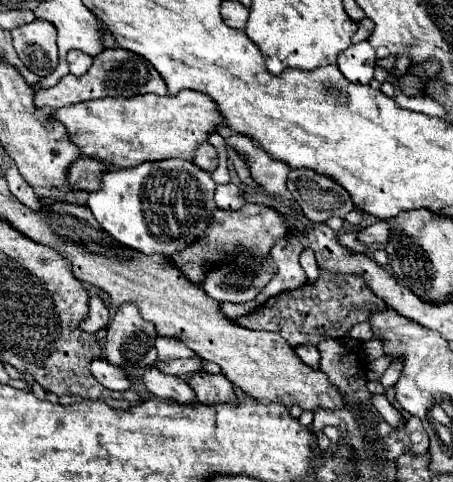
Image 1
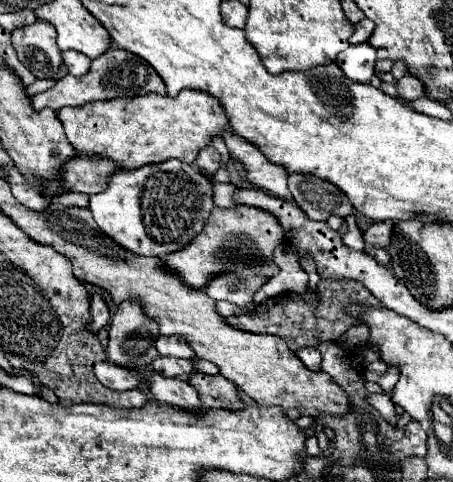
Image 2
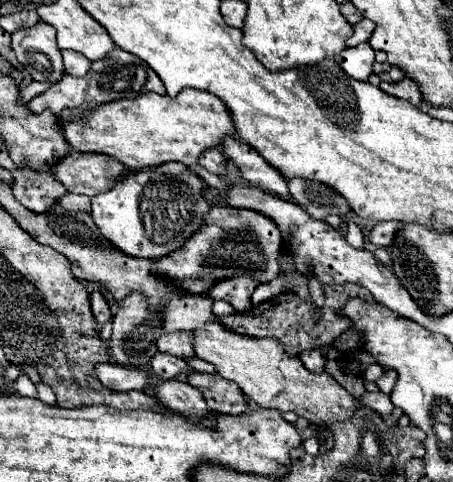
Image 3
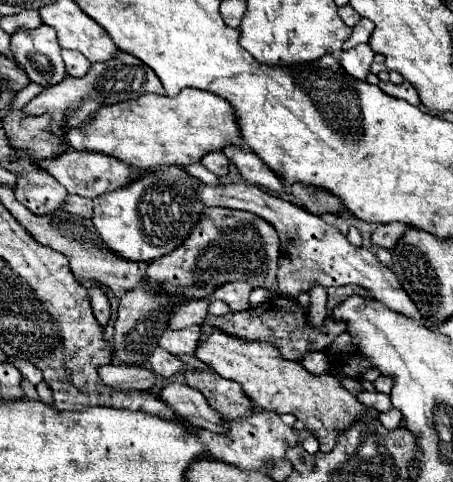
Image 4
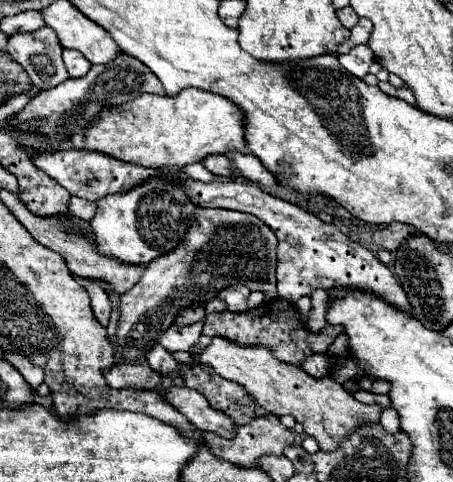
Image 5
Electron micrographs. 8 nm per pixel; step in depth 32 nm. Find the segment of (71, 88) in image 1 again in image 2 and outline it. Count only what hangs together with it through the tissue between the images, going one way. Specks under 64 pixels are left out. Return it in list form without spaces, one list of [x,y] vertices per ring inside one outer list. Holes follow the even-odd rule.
[[[110,48],[102,56],[94,58],[88,74],[84,74],[80,78],[76,78],[72,74],[60,78],[50,90],[36,94],[32,98],[32,104],[36,110],[42,110],[46,106],[50,106],[52,110],[60,110],[64,106],[80,106],[80,104],[94,102],[94,100],[110,100],[110,98],[124,98],[124,96],[132,98],[132,96],[140,96],[140,94],[148,94],[148,92],[156,92],[162,96],[166,94],[166,86],[164,86],[162,78],[154,72],[154,68],[132,52],[126,52],[120,48]]]

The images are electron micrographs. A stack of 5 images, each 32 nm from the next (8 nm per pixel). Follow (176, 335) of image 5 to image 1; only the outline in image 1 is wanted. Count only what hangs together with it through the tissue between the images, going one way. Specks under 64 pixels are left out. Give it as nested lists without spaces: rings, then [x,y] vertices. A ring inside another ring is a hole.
[[[156,338],[156,350],[158,350],[158,360],[178,360],[178,358],[192,358],[194,352],[180,344],[176,338]]]

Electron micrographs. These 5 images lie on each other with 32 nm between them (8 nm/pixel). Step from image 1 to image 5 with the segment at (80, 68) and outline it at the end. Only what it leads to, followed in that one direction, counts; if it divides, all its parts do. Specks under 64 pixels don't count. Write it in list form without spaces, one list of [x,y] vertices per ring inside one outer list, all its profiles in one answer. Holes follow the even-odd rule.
[[[64,50],[64,64],[72,78],[86,76],[86,72],[92,66],[92,64],[88,64],[88,60],[84,60],[84,56],[80,56],[80,52],[72,52],[72,50]]]

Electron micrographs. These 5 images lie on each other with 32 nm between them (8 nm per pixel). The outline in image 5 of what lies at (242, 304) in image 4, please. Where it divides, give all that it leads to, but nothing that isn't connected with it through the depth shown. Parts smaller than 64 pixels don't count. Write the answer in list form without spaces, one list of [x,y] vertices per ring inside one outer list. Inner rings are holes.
[[[234,284],[230,288],[224,288],[216,294],[218,300],[224,300],[228,310],[232,312],[242,312],[242,310],[248,310],[248,294],[250,294],[250,288],[246,284]]]

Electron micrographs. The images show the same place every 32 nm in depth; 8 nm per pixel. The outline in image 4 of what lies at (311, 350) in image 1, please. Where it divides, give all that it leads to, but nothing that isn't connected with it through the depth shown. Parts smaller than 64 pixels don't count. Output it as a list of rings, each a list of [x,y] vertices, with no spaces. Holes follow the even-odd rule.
[[[308,352],[304,358],[302,358],[302,366],[312,372],[312,374],[324,374],[324,372],[330,372],[330,360],[328,360],[328,354],[326,352]]]

